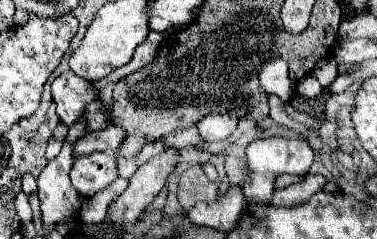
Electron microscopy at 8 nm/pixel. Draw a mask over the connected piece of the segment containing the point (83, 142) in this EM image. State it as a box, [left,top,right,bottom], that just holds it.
[72,125,124,157]

